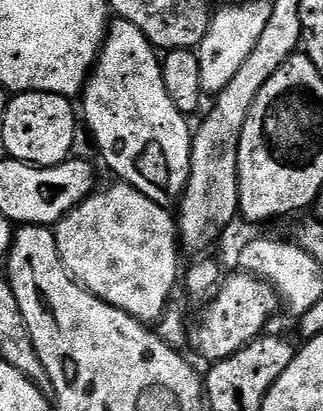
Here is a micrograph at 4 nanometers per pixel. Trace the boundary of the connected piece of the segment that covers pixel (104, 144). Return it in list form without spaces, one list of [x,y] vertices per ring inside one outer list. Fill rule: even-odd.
[[[120,18],[110,21],[107,35],[81,93],[82,100],[82,119],[83,116],[87,119],[104,162],[124,180],[124,185],[136,188],[152,204],[167,206],[170,200],[178,201],[191,173],[193,128],[187,125],[188,117],[179,111],[165,90],[163,66],[156,48],[137,26],[133,26],[133,22]]]

